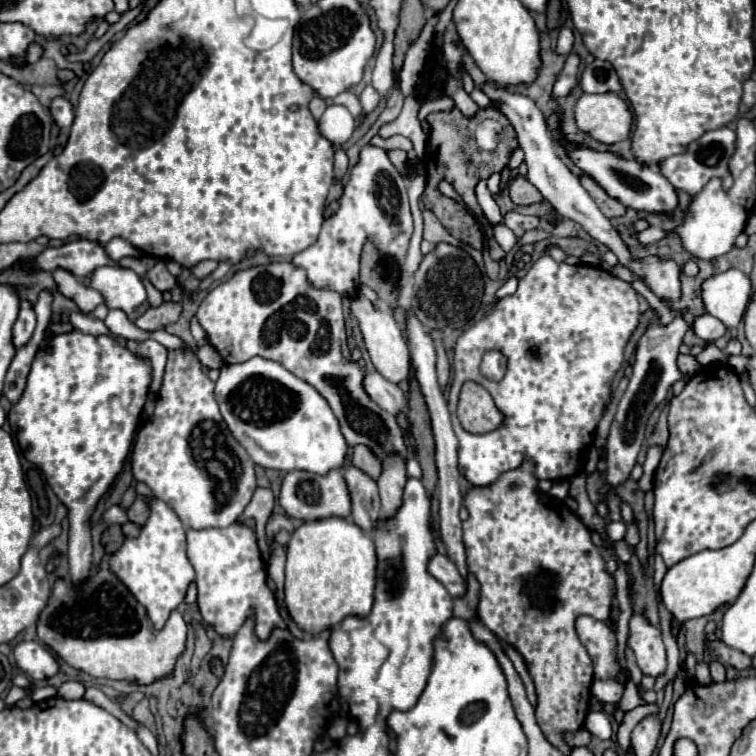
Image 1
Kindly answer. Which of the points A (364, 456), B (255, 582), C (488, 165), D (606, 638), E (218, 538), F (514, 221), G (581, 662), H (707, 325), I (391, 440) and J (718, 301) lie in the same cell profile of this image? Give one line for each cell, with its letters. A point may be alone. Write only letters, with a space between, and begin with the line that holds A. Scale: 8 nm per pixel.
A
B E
C
D
F
G
H
I
J

